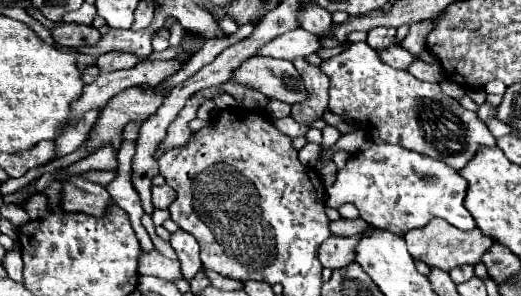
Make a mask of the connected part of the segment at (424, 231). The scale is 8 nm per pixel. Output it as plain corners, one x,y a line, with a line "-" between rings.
433,218
427,226
409,230
405,234
405,242
407,242
409,254
415,260
425,262
429,268
441,268
441,270
449,272
455,266
463,266
463,264
471,264
473,266
473,264
479,264
481,256
493,244
493,238
485,236
479,228
463,232
463,230
457,230
455,226
449,226
449,222
445,222
443,218

